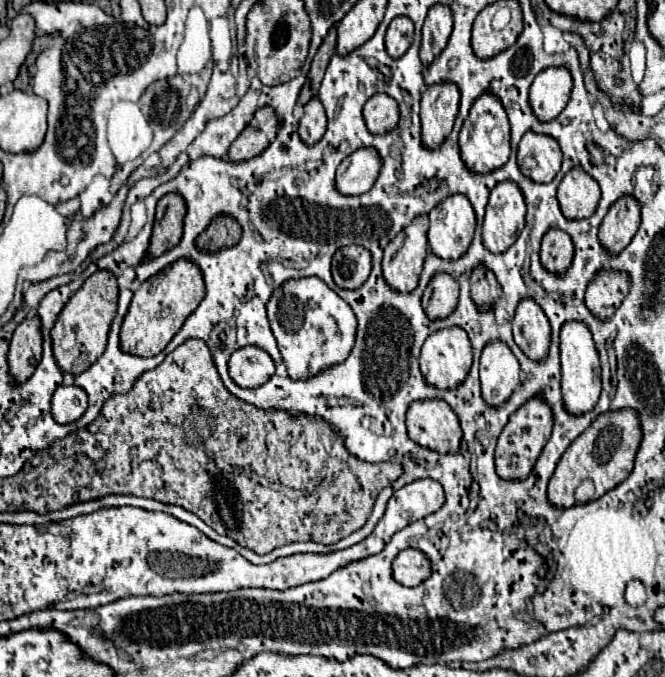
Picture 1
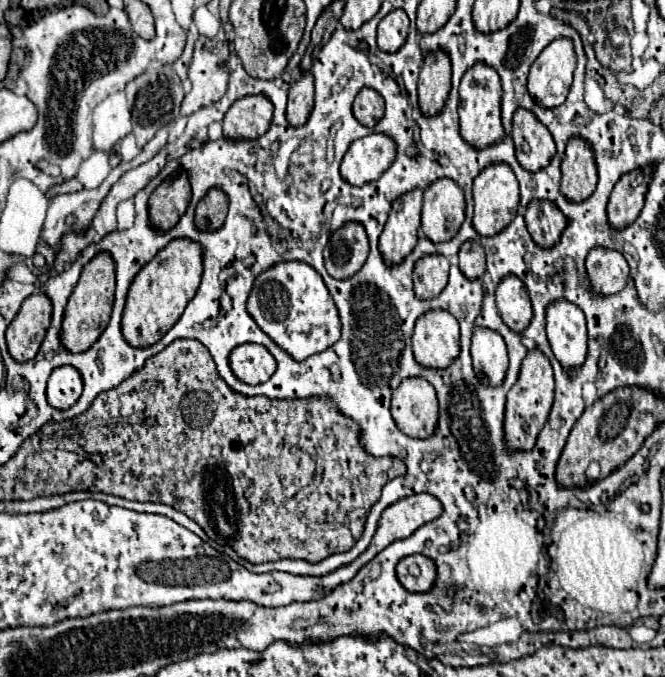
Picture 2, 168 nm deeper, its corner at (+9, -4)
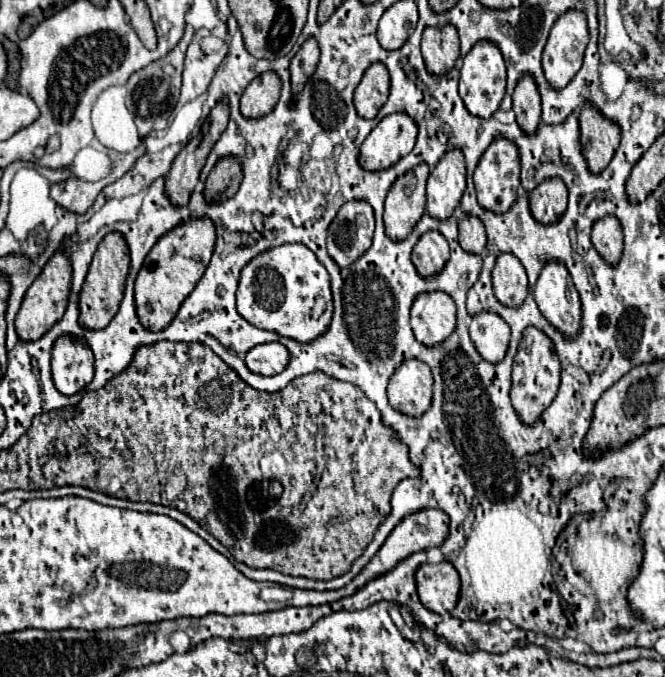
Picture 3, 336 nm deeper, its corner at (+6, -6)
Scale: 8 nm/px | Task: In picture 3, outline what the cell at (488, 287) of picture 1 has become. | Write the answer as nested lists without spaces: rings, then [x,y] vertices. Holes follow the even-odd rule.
[[[463,214],[463,218],[459,220],[459,244],[463,250],[473,254],[481,254],[485,250],[487,244],[485,226],[479,218],[471,214]]]

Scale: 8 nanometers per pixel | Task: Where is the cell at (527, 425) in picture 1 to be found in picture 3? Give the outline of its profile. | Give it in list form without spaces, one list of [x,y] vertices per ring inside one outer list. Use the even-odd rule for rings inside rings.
[[[535,326],[525,328],[519,342],[517,356],[513,360],[513,388],[511,388],[511,402],[523,422],[535,424],[541,412],[553,402],[559,390],[559,370],[561,370],[559,356],[553,348],[553,342],[547,338],[547,334],[543,334]]]

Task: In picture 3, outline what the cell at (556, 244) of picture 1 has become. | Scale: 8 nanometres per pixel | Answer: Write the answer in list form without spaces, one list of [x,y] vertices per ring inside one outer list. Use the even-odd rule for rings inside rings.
[[[545,178],[529,194],[533,218],[541,224],[553,224],[567,208],[567,186],[561,178]]]

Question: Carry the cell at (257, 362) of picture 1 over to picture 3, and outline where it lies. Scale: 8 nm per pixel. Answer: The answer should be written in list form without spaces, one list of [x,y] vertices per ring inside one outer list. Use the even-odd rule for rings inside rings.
[[[279,342],[259,344],[251,348],[245,356],[247,368],[263,376],[273,376],[273,374],[283,372],[287,368],[287,362],[289,362],[289,350]]]

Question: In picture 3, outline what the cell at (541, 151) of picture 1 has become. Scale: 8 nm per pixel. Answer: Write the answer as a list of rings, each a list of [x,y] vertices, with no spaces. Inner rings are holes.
[[[525,74],[519,78],[515,92],[513,92],[513,112],[517,116],[519,126],[527,132],[533,134],[541,122],[541,98],[537,92],[535,80]]]

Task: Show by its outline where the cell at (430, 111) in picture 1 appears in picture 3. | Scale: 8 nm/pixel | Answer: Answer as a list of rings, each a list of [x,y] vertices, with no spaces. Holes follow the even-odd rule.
[[[455,26],[425,28],[421,36],[421,50],[429,72],[443,74],[451,70],[459,56],[459,36]]]

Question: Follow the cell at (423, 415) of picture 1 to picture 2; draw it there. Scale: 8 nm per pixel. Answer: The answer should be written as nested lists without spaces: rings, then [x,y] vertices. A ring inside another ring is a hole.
[[[422,378],[402,380],[392,396],[392,418],[406,436],[420,440],[432,436],[438,424],[438,400],[434,388]]]

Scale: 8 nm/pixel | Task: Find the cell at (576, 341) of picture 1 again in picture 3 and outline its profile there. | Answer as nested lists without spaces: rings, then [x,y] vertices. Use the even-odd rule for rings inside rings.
[[[549,260],[543,264],[543,270],[535,284],[535,302],[543,316],[563,334],[575,336],[581,322],[581,300],[567,268]]]

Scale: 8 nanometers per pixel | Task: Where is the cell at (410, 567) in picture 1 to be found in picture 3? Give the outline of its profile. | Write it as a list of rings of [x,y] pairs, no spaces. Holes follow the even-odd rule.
[[[447,560],[439,564],[423,564],[417,570],[417,592],[425,608],[437,614],[451,614],[459,600],[459,572]]]

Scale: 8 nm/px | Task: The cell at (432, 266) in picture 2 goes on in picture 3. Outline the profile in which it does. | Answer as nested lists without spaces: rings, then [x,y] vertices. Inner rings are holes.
[[[429,230],[427,234],[423,234],[411,252],[411,260],[417,272],[425,278],[435,276],[443,268],[447,258],[449,258],[449,244],[445,236],[439,234],[439,230]]]

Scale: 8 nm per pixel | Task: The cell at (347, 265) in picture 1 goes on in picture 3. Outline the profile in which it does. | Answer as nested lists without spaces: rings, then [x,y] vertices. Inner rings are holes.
[[[345,202],[327,230],[329,256],[339,266],[353,264],[369,246],[375,230],[373,208],[369,202]]]

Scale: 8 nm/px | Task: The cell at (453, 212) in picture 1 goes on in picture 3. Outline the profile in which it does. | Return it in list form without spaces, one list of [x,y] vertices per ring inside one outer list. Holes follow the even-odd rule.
[[[459,148],[447,150],[427,180],[427,212],[433,218],[449,218],[465,190],[465,158]]]

